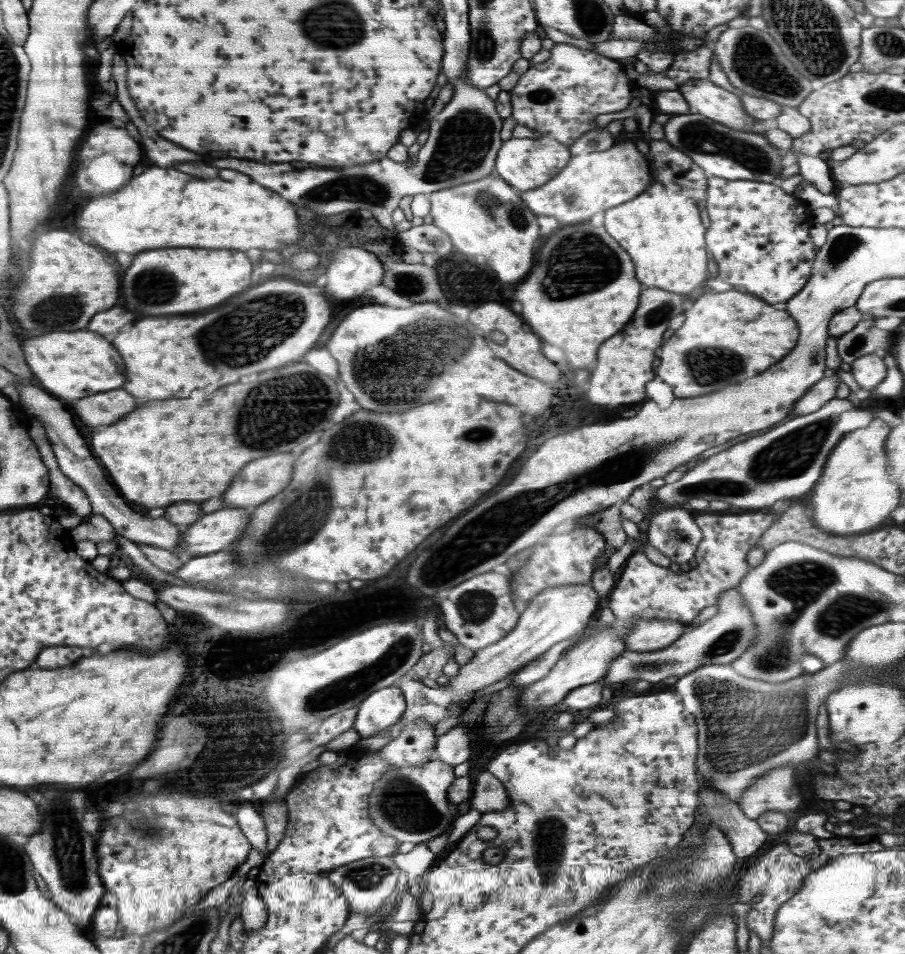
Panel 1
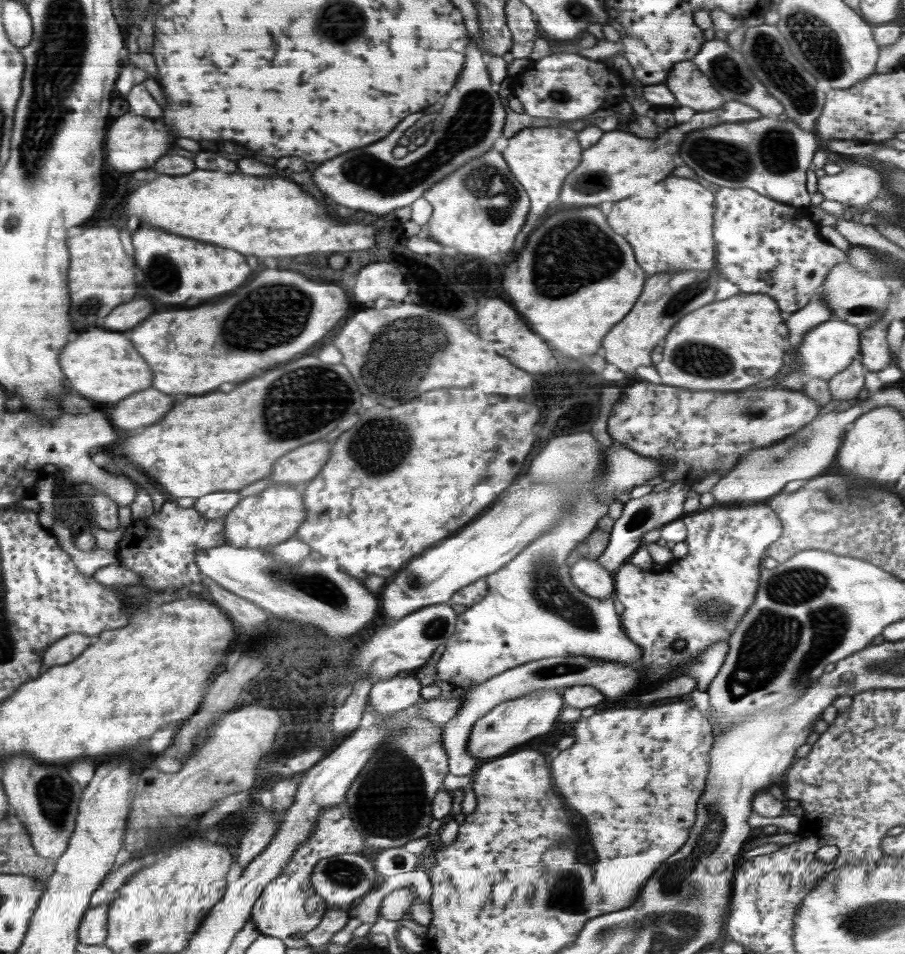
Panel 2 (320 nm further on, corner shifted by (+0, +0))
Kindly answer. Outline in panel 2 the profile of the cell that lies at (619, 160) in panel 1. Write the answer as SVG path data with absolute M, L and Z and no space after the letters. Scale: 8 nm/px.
M736 100L726 102L720 110L696 111L690 122L684 122L680 126L674 126L660 134L656 140L644 140L630 132L606 132L594 146L582 151L580 164L564 179L559 198L562 204L582 208L586 206L598 206L604 200L619 202L622 198L632 196L634 192L654 186L660 180L668 178L670 172L676 168L672 156L680 150L680 144L684 142L684 136L698 128L718 126L726 122L749 121L760 118L762 114L755 108L744 105Z

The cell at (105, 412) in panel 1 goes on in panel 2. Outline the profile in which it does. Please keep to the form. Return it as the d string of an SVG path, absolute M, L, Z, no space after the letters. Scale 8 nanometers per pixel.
M144 390L140 394L132 394L132 398L124 398L124 402L118 402L112 412L112 420L124 430L146 428L160 422L172 406L172 396L158 390Z

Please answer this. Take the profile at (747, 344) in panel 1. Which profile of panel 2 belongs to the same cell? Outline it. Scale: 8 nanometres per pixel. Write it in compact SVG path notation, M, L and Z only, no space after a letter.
M738 293L728 300L712 302L700 310L686 313L666 335L662 360L655 364L662 382L690 390L744 390L752 384L766 382L784 367L784 340L789 331L780 316L776 301L766 294Z

